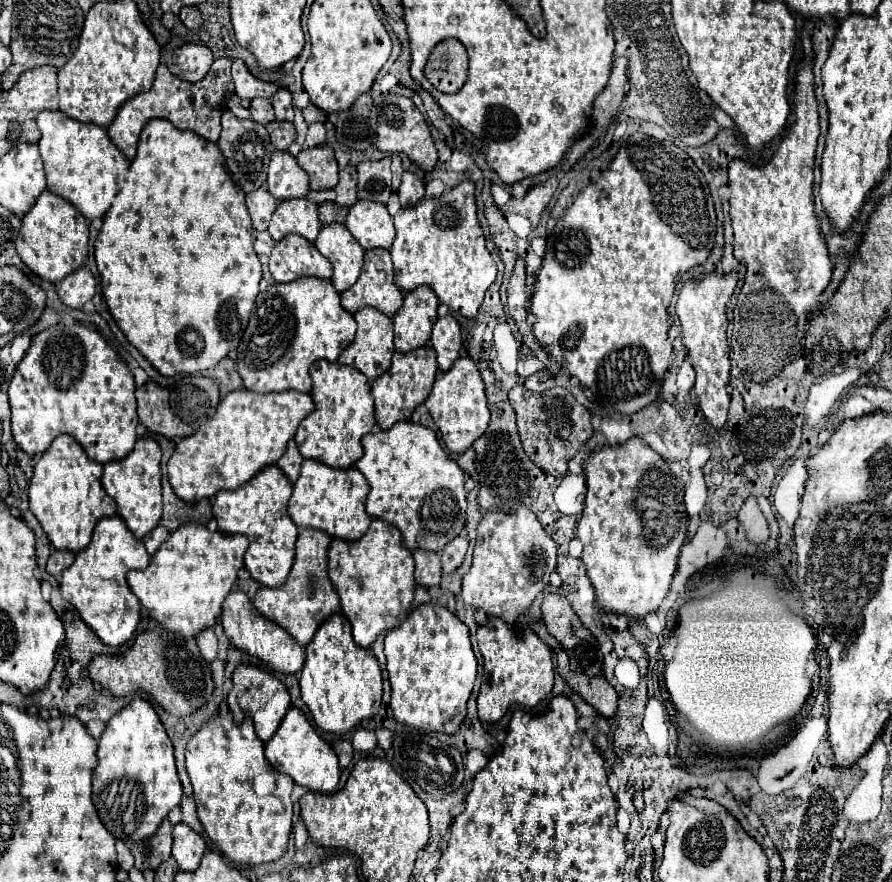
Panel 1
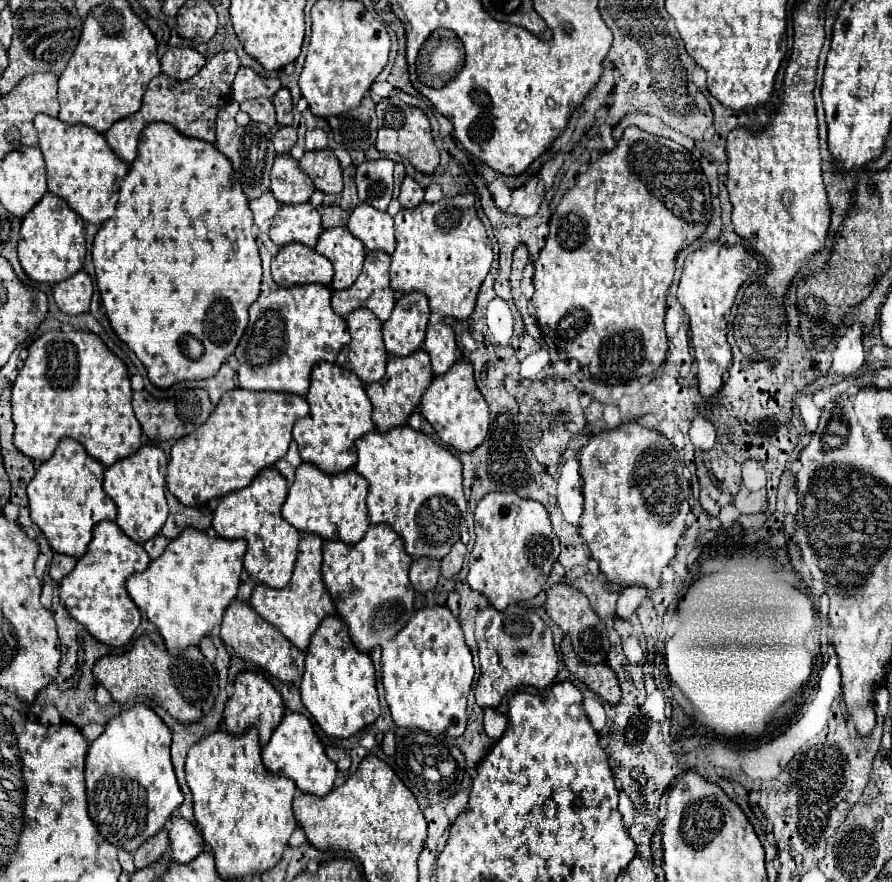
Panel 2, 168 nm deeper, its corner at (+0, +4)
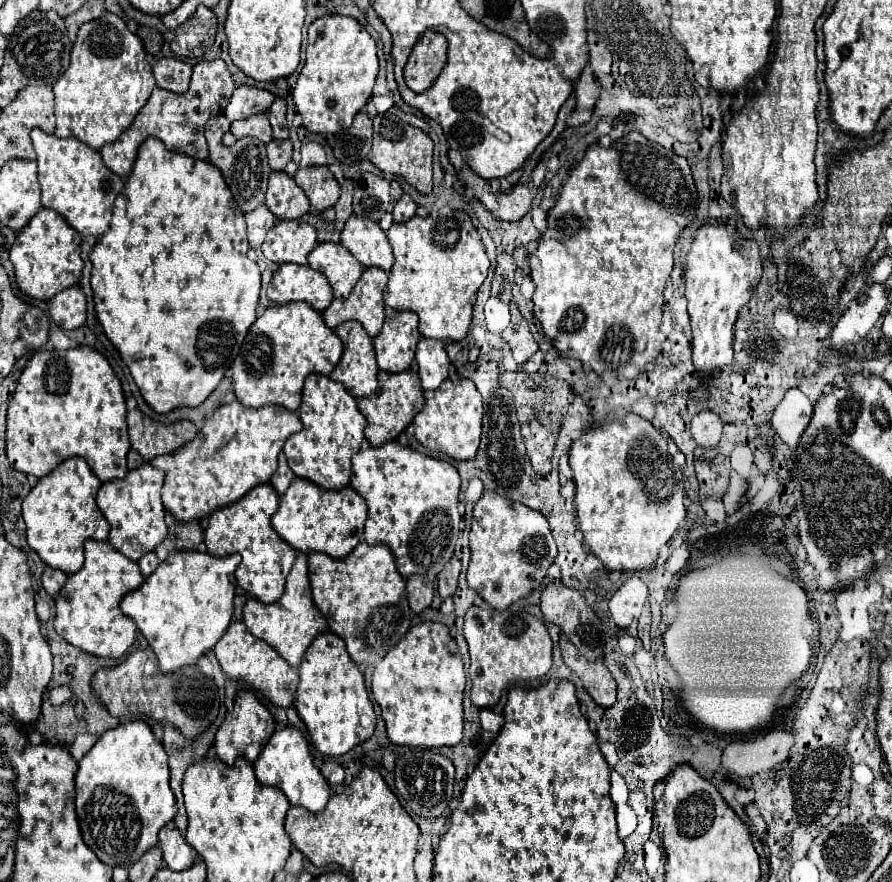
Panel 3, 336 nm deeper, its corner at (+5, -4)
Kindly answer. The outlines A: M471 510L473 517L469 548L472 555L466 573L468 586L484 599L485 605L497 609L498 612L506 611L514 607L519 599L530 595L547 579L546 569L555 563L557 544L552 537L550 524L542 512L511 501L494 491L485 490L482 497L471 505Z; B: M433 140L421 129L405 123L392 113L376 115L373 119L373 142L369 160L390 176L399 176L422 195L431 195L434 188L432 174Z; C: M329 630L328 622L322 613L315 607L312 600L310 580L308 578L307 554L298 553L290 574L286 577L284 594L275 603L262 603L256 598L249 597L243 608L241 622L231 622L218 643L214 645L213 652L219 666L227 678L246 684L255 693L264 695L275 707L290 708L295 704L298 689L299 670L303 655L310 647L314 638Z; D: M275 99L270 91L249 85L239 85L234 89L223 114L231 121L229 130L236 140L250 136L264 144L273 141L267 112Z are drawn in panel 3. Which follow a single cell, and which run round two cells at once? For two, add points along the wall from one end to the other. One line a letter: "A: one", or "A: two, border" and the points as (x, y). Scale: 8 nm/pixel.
A: one
B: one
C: two, border (241, 622), (250, 632), (267, 642), (288, 663), (296, 668)
D: two, border (266, 112), (258, 112), (231, 122)

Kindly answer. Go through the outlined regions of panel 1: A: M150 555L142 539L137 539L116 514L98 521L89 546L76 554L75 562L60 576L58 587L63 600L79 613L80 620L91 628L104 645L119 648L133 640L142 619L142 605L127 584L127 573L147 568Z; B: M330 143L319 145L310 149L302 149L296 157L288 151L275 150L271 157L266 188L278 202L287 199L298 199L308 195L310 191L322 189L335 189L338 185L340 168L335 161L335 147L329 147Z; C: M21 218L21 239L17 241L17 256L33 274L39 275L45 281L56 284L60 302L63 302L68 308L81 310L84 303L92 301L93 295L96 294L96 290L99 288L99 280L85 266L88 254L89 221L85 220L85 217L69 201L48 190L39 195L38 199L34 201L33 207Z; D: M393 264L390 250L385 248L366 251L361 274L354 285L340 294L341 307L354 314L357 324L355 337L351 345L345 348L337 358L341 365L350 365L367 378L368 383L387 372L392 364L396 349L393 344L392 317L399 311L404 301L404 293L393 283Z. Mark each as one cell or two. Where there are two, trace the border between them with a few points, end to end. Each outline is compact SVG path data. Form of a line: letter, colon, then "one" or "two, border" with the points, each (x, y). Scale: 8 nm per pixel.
A: one
B: two, border (296, 157), (297, 164), (309, 179), (310, 190)
C: two, border (84, 265), (67, 274), (56, 284)
D: two, border (353, 313), (363, 306), (372, 306), (391, 318)

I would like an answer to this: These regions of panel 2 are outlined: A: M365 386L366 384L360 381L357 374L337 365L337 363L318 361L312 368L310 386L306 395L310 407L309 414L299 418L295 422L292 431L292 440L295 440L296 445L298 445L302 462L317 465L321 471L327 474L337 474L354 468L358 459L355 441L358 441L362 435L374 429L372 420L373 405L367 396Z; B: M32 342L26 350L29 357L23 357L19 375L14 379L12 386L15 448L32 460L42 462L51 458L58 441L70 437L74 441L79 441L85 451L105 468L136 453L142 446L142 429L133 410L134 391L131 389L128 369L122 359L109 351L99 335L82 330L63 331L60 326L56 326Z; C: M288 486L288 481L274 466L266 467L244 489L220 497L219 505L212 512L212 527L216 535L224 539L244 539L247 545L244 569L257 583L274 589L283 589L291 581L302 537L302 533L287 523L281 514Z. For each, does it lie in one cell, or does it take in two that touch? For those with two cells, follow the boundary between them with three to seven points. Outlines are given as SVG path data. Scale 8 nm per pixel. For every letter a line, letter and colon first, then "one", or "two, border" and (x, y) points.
A: one
B: one
C: one

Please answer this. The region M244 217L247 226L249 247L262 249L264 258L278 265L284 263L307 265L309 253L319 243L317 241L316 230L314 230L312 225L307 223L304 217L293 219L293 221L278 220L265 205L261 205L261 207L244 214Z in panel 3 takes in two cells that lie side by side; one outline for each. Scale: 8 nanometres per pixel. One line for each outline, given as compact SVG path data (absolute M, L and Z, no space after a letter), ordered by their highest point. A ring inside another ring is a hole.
M261 205L261 207L244 214L244 217L247 226L247 241L249 247L261 247L265 241L266 233L276 225L278 218L265 205Z
M303 217L293 221L278 220L266 233L265 241L259 248L266 260L278 265L307 265L309 253L316 248L317 243L316 230Z

